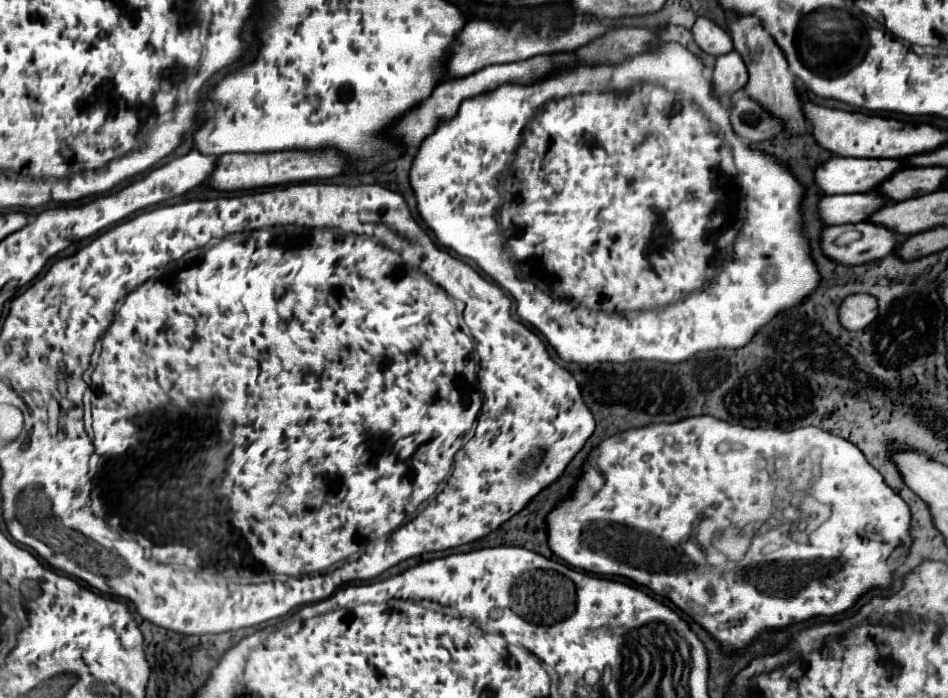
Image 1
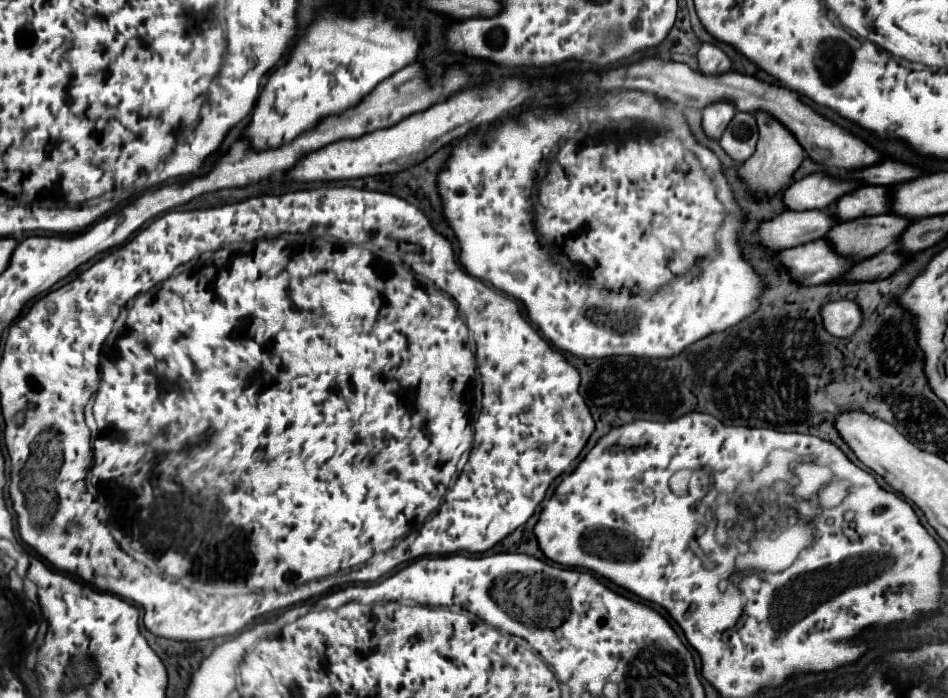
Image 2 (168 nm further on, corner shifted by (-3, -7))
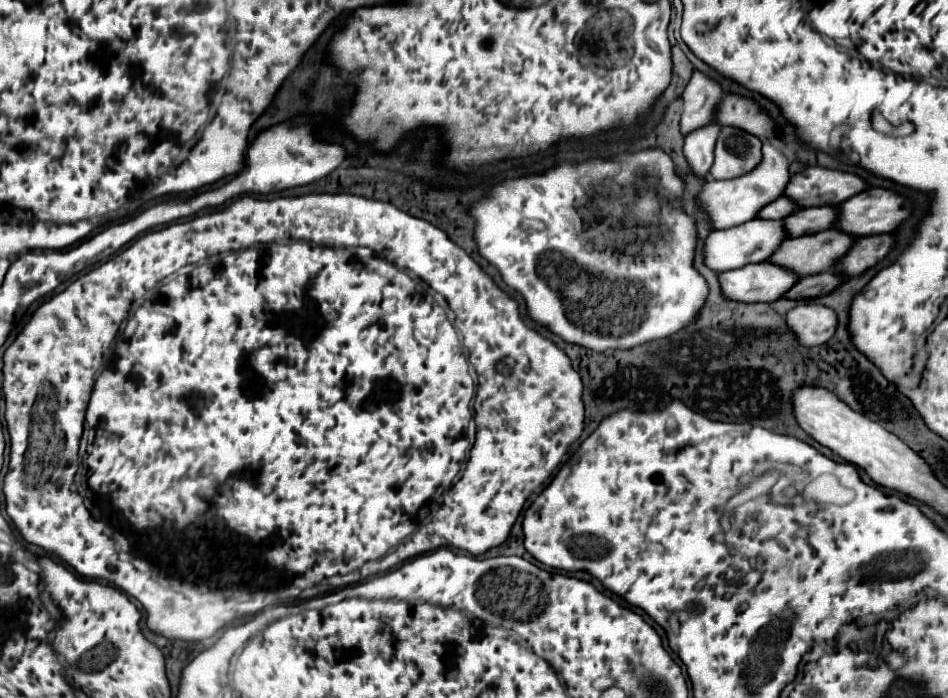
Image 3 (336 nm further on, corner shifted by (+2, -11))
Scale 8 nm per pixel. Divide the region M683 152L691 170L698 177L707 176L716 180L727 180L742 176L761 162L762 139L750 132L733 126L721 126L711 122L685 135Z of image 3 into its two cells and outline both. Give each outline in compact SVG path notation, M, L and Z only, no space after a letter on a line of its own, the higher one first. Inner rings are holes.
M711 122L684 136L683 152L685 158L693 173L698 177L707 178L709 175L710 167L714 163L716 141L718 141L722 128L719 122Z
M723 126L714 149L709 177L727 180L742 176L761 162L762 139L733 126Z

